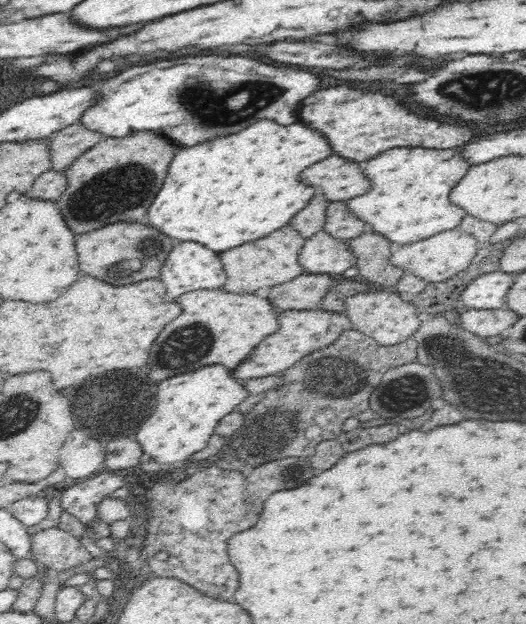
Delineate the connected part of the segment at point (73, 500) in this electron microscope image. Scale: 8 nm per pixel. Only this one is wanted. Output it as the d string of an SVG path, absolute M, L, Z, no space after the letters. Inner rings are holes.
M109 471L84 479L78 485L62 491L61 512L68 511L74 517L78 517L82 523L88 523L96 515L96 507L99 503L118 488L132 485L132 479L134 477L110 475Z

